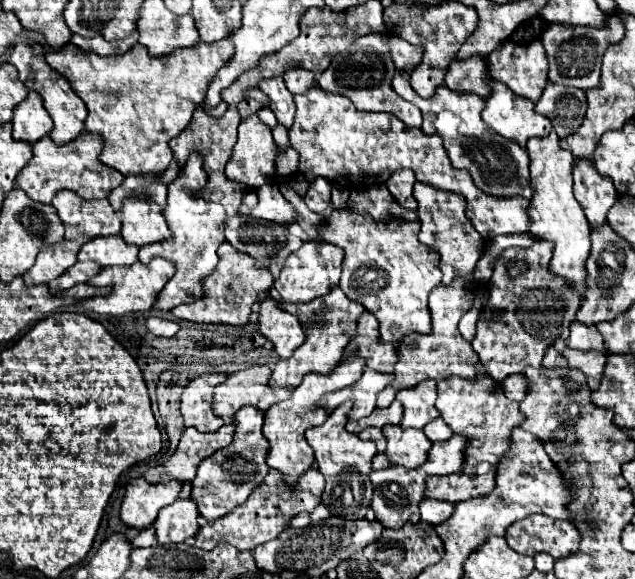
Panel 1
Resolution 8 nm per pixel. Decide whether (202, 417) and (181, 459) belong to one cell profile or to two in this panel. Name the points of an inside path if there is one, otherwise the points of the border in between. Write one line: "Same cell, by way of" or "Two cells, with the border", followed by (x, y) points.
Two cells, with the border (186, 428), (194, 427), (201, 433), (209, 434), (218, 431), (223, 425), (226, 425), (226, 422)

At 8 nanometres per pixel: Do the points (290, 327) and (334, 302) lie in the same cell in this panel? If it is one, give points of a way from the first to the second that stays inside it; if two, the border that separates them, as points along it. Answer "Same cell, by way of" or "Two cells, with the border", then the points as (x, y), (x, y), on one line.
Two cells, with the border (278, 359), (288, 359), (291, 355), (294, 355), (294, 352), (306, 339), (302, 323), (295, 315), (291, 315), (288, 311), (281, 309), (279, 303)

